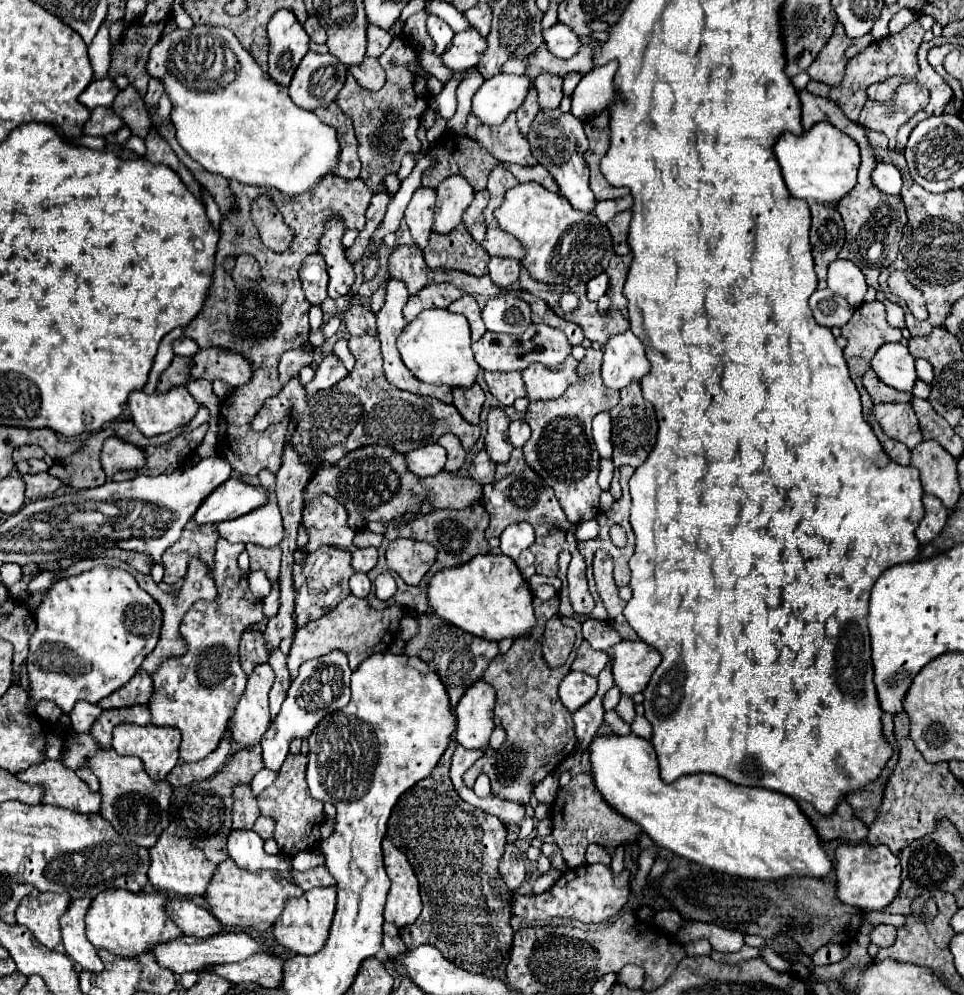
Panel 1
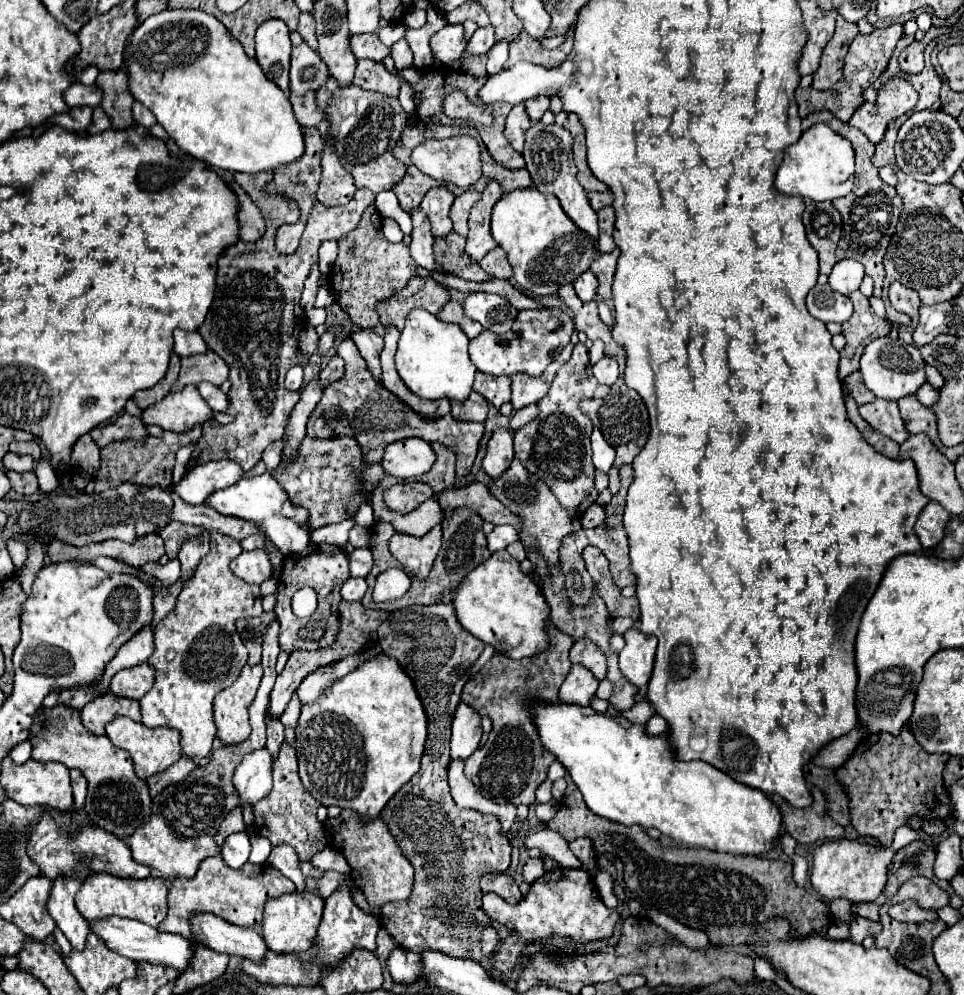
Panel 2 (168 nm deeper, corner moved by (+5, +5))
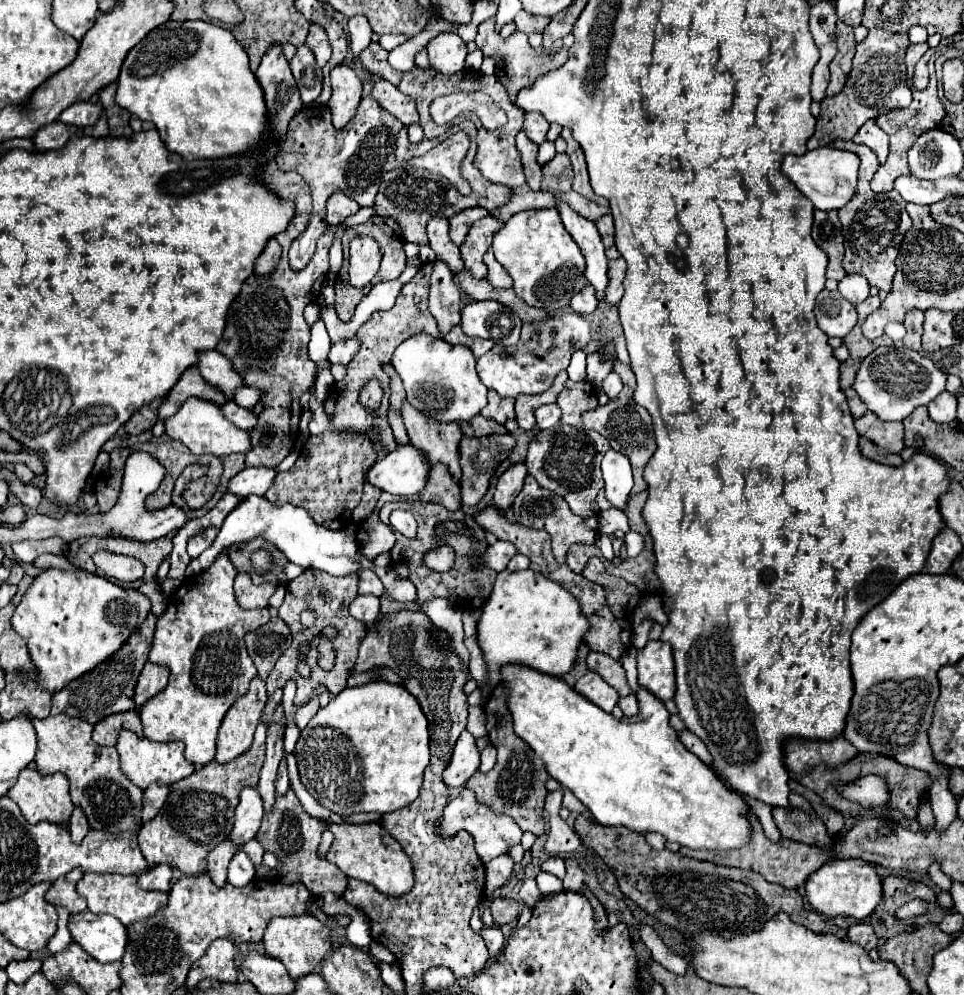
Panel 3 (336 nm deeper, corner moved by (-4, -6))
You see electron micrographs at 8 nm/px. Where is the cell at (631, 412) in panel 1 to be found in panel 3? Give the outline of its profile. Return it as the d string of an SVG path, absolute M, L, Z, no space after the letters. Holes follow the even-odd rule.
M621 361L615 363L613 371L619 373L619 377L623 379L623 385L625 385L623 391L619 393L617 399L611 399L605 407L599 405L595 411L585 413L583 421L585 421L587 429L593 429L593 431L601 433L615 451L619 451L619 453L629 457L631 467L633 467L633 479L635 479L631 495L637 495L637 493L647 489L647 483L643 479L643 467L647 465L647 461L651 459L651 455L655 453L655 447L657 447L655 445L655 435L653 435L653 423L651 423L649 413L641 405L637 405L633 401L633 391L635 391L635 375L633 375L633 371L627 365L623 365Z

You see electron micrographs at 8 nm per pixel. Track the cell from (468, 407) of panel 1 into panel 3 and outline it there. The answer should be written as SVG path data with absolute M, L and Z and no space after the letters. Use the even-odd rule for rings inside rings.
M477 415L475 419L471 421L463 421L461 423L461 431L465 437L485 437L485 435L493 435L493 433L505 433L505 427L491 421L491 419L485 419L481 415Z

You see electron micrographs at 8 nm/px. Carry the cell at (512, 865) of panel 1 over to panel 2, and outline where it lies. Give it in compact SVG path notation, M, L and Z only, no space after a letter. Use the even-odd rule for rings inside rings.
M490 874L490 876L482 876L480 880L482 892L494 892L498 896L502 896L508 902L518 902L522 898L518 884L514 882L512 876L508 874Z

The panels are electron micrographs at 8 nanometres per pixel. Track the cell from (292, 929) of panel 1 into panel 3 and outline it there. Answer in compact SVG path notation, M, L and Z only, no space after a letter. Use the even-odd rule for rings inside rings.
M313 915L275 917L275 919L271 919L267 929L265 929L265 935L263 935L263 945L265 945L267 957L279 959L293 979L301 979L303 975L313 973L315 965L319 961L323 961L325 955L331 951L329 929L327 929L327 925L323 925Z

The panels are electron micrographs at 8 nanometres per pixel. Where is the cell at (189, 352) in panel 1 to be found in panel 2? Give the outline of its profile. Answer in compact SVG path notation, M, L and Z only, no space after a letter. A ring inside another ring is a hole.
M174 330L174 352L178 356L204 354L204 352L208 352L208 346L204 346L204 340L202 340L202 336L198 332Z

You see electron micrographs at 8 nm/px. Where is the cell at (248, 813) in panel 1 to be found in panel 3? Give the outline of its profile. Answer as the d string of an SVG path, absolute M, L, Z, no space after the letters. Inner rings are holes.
M225 841L207 855L207 875L211 877L211 881L217 887L225 887L225 883L227 883L225 881L227 879L227 865L229 865L229 861L235 853L237 853L237 847L231 841Z

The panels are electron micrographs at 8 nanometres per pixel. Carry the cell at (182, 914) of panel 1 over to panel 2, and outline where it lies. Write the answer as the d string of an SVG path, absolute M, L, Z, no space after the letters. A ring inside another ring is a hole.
M200 912L190 918L190 930L200 944L224 954L234 954L238 958L250 958L254 962L262 960L268 952L266 942L252 928L234 926L210 912Z

